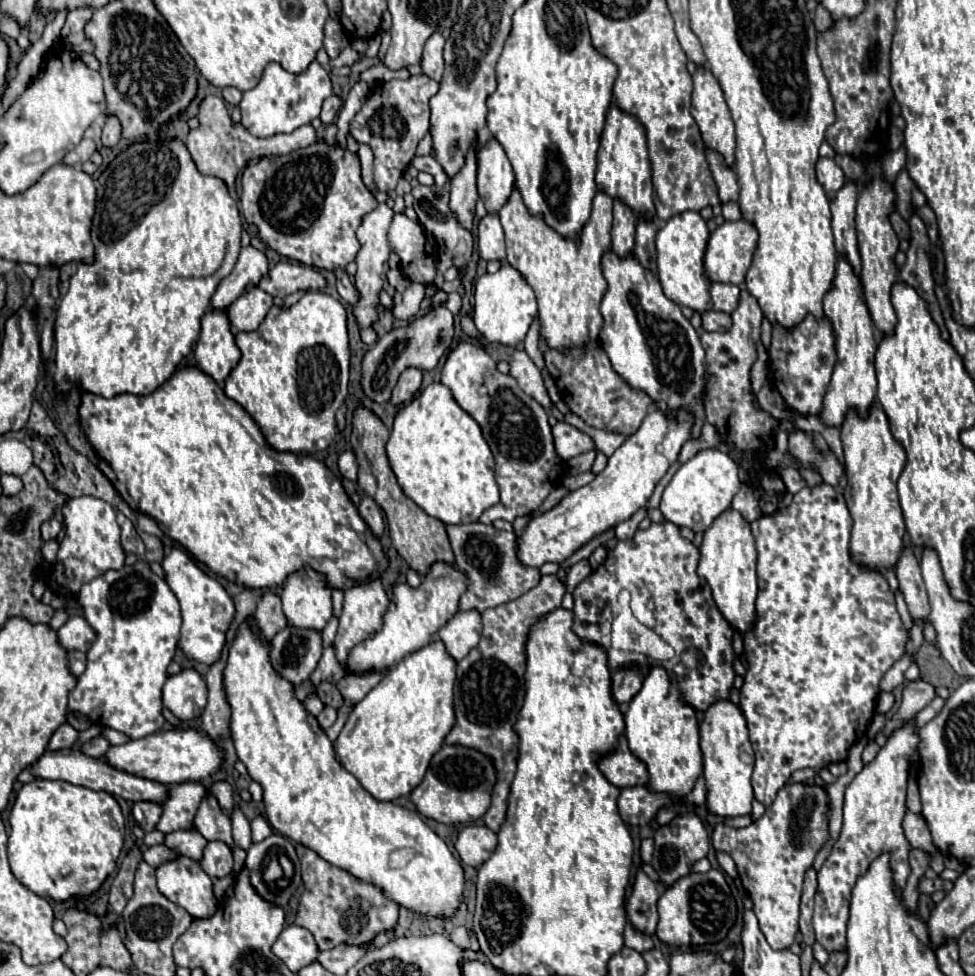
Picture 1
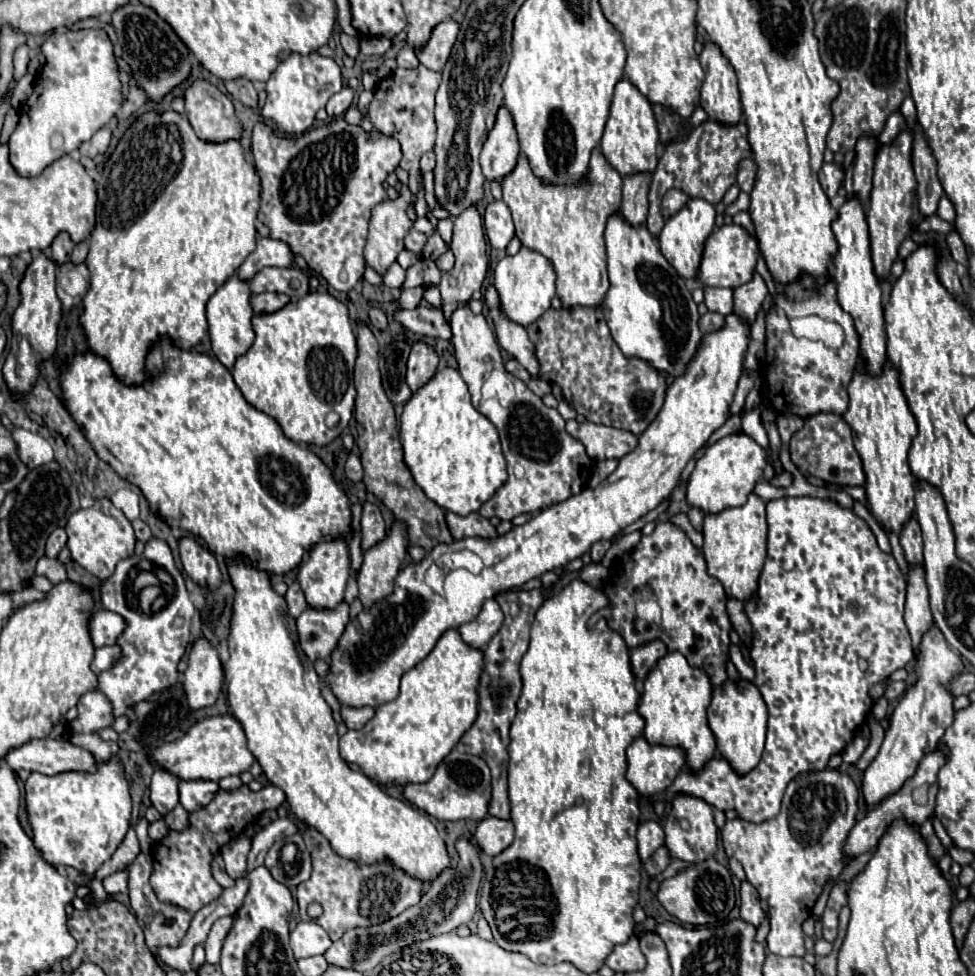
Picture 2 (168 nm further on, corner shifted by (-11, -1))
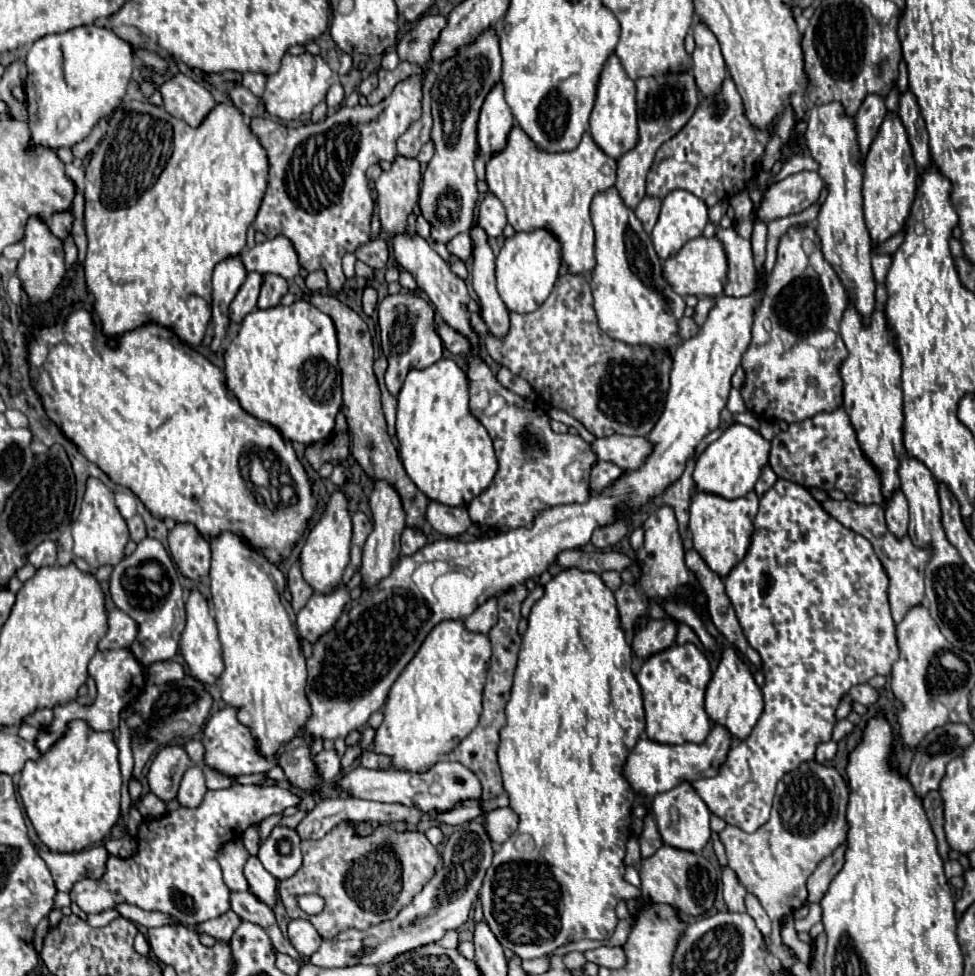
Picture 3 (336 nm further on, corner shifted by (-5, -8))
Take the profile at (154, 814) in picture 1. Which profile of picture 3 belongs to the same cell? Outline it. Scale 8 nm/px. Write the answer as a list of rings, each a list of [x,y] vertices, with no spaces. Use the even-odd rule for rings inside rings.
[[[165,746],[153,760],[147,774],[151,792],[155,792],[165,802],[173,800],[177,796],[181,778],[191,764],[193,762],[183,746]]]

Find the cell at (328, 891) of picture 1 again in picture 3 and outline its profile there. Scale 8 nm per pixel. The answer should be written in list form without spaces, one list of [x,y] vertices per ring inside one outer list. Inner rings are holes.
[[[341,822],[321,840],[301,840],[301,852],[303,852],[303,866],[291,878],[279,882],[279,898],[289,918],[307,918],[321,934],[321,938],[337,936],[347,928],[367,930],[369,926],[381,924],[385,920],[385,904],[387,904],[387,920],[393,920],[399,914],[399,910],[411,904],[415,894],[423,890],[425,882],[433,878],[435,866],[439,862],[439,854],[433,848],[433,844],[425,838],[425,834],[407,830],[401,832],[389,824],[379,824],[371,834],[361,836],[349,822]],[[297,894],[319,894],[325,900],[323,912],[315,916],[305,914],[295,900]]]

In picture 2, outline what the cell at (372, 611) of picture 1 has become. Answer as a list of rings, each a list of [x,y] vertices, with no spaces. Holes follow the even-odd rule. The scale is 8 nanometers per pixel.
[[[401,523],[393,525],[385,541],[365,551],[363,565],[357,575],[359,601],[363,603],[365,611],[369,611],[373,603],[393,593],[395,577],[399,573],[399,567],[405,555],[407,555],[407,541],[405,541],[405,529]]]

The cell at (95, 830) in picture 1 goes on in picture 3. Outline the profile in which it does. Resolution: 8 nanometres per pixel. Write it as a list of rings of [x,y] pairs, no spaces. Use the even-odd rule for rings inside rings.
[[[73,720],[67,724],[65,734],[47,752],[43,752],[37,760],[27,760],[18,794],[37,836],[49,850],[81,852],[95,842],[103,842],[121,820],[121,788],[123,778],[119,770],[119,748],[113,740],[113,732],[97,732],[85,720]]]

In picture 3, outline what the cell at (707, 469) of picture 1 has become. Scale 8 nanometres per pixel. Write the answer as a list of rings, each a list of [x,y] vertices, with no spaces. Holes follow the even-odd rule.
[[[733,422],[715,442],[711,442],[703,450],[697,460],[693,480],[697,488],[703,488],[703,492],[715,492],[719,496],[727,496],[729,500],[733,500],[735,496],[745,496],[759,480],[761,470],[769,460],[769,450],[771,442],[765,440],[755,428]]]

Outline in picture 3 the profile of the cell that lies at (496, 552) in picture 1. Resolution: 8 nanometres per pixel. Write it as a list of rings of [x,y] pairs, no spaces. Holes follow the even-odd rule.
[[[433,500],[427,504],[425,520],[431,524],[433,530],[449,538],[463,534],[471,524],[465,506],[445,506]]]

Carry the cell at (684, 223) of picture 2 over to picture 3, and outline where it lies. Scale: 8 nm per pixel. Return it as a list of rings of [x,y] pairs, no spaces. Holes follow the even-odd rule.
[[[673,190],[663,198],[659,220],[651,232],[655,252],[665,260],[675,256],[685,242],[703,234],[709,222],[707,206],[687,190]]]

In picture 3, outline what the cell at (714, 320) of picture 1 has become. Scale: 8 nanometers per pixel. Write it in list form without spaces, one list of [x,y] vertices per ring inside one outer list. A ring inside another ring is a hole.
[[[683,316],[683,318],[679,320],[679,336],[681,336],[681,340],[689,340],[691,336],[695,336],[697,330],[699,330],[699,326],[697,326],[691,318]]]

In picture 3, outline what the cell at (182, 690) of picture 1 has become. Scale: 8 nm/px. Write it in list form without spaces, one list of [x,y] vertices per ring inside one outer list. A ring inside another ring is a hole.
[[[191,590],[189,598],[185,602],[185,608],[187,608],[187,624],[185,624],[185,630],[181,632],[179,648],[191,670],[191,676],[195,676],[195,680],[211,686],[223,672],[223,660],[221,660],[221,644],[217,638],[217,626],[211,616],[211,610],[209,610],[209,600],[199,590]]]

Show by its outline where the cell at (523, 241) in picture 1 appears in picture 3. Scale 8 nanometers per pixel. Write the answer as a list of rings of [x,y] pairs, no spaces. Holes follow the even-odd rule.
[[[515,124],[507,136],[507,144],[501,152],[487,160],[487,184],[489,190],[503,202],[507,220],[515,230],[549,228],[563,246],[563,262],[567,262],[571,274],[589,276],[595,268],[595,238],[589,216],[591,198],[615,186],[617,160],[607,156],[591,138],[583,134],[579,146],[569,152],[545,152]]]

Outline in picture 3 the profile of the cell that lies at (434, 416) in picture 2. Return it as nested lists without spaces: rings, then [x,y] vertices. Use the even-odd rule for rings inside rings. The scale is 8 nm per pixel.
[[[441,358],[423,370],[409,370],[397,396],[399,456],[407,476],[431,500],[447,506],[467,506],[497,472],[493,442],[485,426],[469,410],[469,378],[451,358]]]

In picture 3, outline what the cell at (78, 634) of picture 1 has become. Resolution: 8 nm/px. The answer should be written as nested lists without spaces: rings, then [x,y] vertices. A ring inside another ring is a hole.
[[[115,608],[113,612],[109,612],[109,630],[99,640],[99,650],[129,648],[135,638],[137,638],[137,622],[123,610]]]

